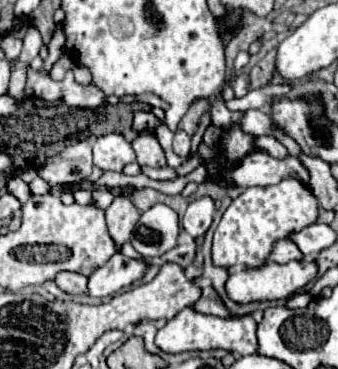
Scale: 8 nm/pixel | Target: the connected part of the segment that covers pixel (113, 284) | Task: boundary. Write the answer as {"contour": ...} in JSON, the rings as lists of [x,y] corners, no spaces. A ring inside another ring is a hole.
{"contour":[[[116,252],[102,268],[98,268],[88,282],[90,296],[110,296],[124,286],[140,280],[146,274],[148,262],[142,258],[126,258],[124,254]]]}

